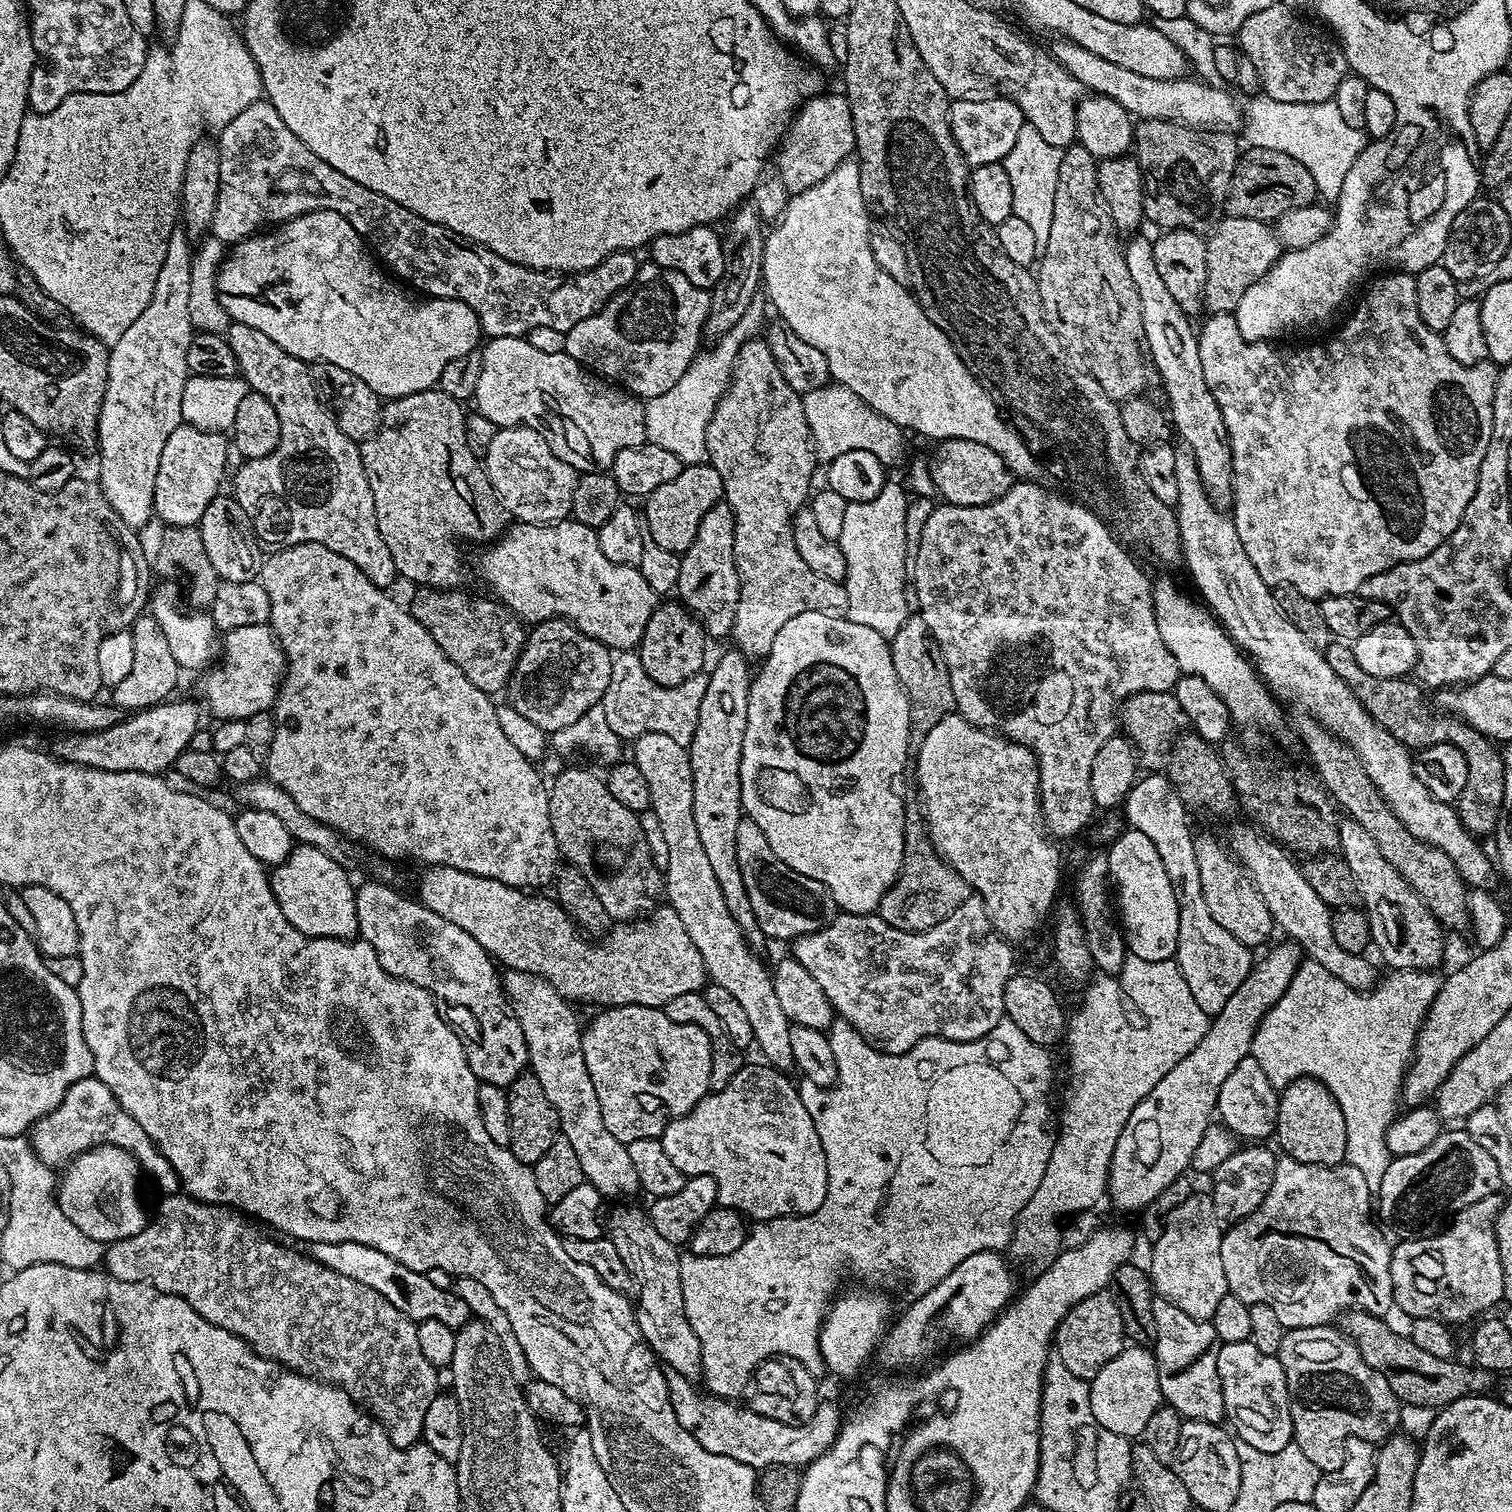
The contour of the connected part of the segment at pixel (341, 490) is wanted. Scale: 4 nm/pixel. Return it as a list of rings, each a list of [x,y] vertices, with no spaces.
[[[235,322],[227,326],[226,339],[237,359],[239,375],[249,384],[251,391],[262,394],[262,398],[274,406],[280,427],[278,446],[274,446],[274,450],[262,458],[244,460],[232,480],[231,491],[238,506],[246,510],[246,518],[250,518],[254,526],[257,541],[264,543],[265,540],[271,546],[318,542],[334,550],[334,554],[350,558],[350,562],[354,562],[354,566],[358,566],[358,570],[362,570],[362,574],[366,574],[374,586],[391,589],[391,584],[398,580],[398,573],[390,546],[386,546],[386,542],[382,542],[382,534],[378,534],[374,494],[370,494],[370,482],[362,466],[360,444],[342,434],[335,415],[329,409],[328,412],[324,409],[325,401],[318,395],[316,381],[312,379],[305,361],[294,358],[294,354],[286,354],[278,342],[270,342],[270,338],[266,338],[262,330],[254,330],[254,326]]]

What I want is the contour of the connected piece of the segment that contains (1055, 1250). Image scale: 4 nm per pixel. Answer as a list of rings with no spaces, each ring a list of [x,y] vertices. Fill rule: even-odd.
[[[1129,955],[1125,959],[1124,965],[1120,967],[1118,979],[1120,981],[1116,981],[1116,978],[1108,974],[1097,975],[1083,989],[1083,991],[1085,990],[1084,1009],[1081,1010],[1080,1016],[1074,1017],[1073,1020],[1071,1017],[1066,1024],[1068,1068],[1072,1073],[1068,1076],[1068,1093],[1064,1096],[1064,1109],[1058,1112],[1058,1131],[1054,1136],[1050,1162],[1046,1162],[1046,1174],[1042,1174],[1042,1182],[1038,1182],[1038,1190],[1034,1190],[1034,1194],[1030,1194],[1030,1202],[1026,1202],[1026,1206],[1022,1206],[1022,1210],[1016,1215],[1016,1231],[1012,1233],[1012,1243],[1010,1245],[1010,1252],[1013,1252],[1018,1259],[1029,1260],[1032,1264],[1044,1266],[1055,1260],[1062,1251],[1062,1225],[1065,1221],[1075,1216],[1077,1212],[1095,1209],[1097,1207],[1095,1204],[1100,1199],[1102,1201],[1105,1199],[1108,1190],[1110,1158],[1114,1154],[1118,1134],[1122,1134],[1122,1126],[1126,1126],[1134,1106],[1138,1106],[1138,1102],[1142,1102],[1142,1098],[1146,1098],[1146,1094],[1150,1094],[1150,1090],[1154,1090],[1154,1086],[1158,1086],[1158,1082],[1162,1082],[1162,1078],[1166,1078],[1166,1074],[1170,1074],[1170,1070],[1174,1070],[1174,1066],[1178,1066],[1178,1062],[1182,1062],[1182,1058],[1186,1058],[1186,1054],[1190,1054],[1190,1050],[1194,1050],[1194,1046],[1198,1046],[1198,1042],[1206,1034],[1210,1023],[1209,1016],[1198,1006],[1198,1002],[1194,1002],[1194,994],[1190,994],[1190,986],[1186,986],[1186,980],[1176,969],[1175,959],[1163,960],[1162,962],[1146,962],[1142,958]]]

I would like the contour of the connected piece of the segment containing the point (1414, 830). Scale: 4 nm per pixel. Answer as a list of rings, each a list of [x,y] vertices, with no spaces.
[[[1180,446],[1176,448],[1176,469],[1178,470],[1178,502],[1174,506],[1174,511],[1176,513],[1176,521],[1180,527],[1180,550],[1182,553],[1182,564],[1183,567],[1188,567],[1188,572],[1192,575],[1192,580],[1196,583],[1196,588],[1200,591],[1199,599],[1203,601],[1205,605],[1210,609],[1213,616],[1216,617],[1217,621],[1222,625],[1225,632],[1232,637],[1232,643],[1239,646],[1251,659],[1254,661],[1254,667],[1261,680],[1268,685],[1269,689],[1281,701],[1289,700],[1292,704],[1297,704],[1300,708],[1305,708],[1307,715],[1313,720],[1323,726],[1328,732],[1332,732],[1343,744],[1349,744],[1354,750],[1354,754],[1362,762],[1362,766],[1366,770],[1366,774],[1370,776],[1370,782],[1374,782],[1374,786],[1380,791],[1380,796],[1385,802],[1394,810],[1394,814],[1398,814],[1398,818],[1403,822],[1403,824],[1408,827],[1410,834],[1414,834],[1414,838],[1418,838],[1422,842],[1426,842],[1430,846],[1434,846],[1438,850],[1442,850],[1442,854],[1446,854],[1454,862],[1454,866],[1458,870],[1458,874],[1462,877],[1465,885],[1469,889],[1473,888],[1485,888],[1489,887],[1489,883],[1492,880],[1492,868],[1494,872],[1494,864],[1490,859],[1488,861],[1488,856],[1486,853],[1480,849],[1481,841],[1477,837],[1473,836],[1471,832],[1464,829],[1464,823],[1460,821],[1460,813],[1457,811],[1452,804],[1443,804],[1438,802],[1435,798],[1428,793],[1426,786],[1422,786],[1422,782],[1416,776],[1416,766],[1414,763],[1414,756],[1410,749],[1404,745],[1402,742],[1398,742],[1398,738],[1394,738],[1394,734],[1390,734],[1390,730],[1386,730],[1380,723],[1368,713],[1362,706],[1362,702],[1358,702],[1358,698],[1350,690],[1350,686],[1346,686],[1346,682],[1342,682],[1342,678],[1338,678],[1338,674],[1334,674],[1333,668],[1330,666],[1330,662],[1324,656],[1321,649],[1310,646],[1310,642],[1306,642],[1306,637],[1303,636],[1302,630],[1298,630],[1298,626],[1294,626],[1294,622],[1290,622],[1282,614],[1282,610],[1278,606],[1276,601],[1275,591],[1266,582],[1262,582],[1262,578],[1258,574],[1258,570],[1254,570],[1254,562],[1250,562],[1250,558],[1246,554],[1246,549],[1242,547],[1242,538],[1238,538],[1238,530],[1234,526],[1231,515],[1225,514],[1221,509],[1216,507],[1214,501],[1206,494],[1206,490],[1202,486],[1202,478],[1198,474],[1198,466],[1196,465],[1196,459],[1194,454],[1189,448]]]

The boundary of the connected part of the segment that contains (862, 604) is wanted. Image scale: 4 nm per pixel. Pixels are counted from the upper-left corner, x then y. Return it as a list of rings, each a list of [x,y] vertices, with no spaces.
[[[885,483],[883,490],[876,498],[870,498],[870,502],[849,504],[838,541],[842,558],[846,558],[846,574],[842,583],[848,599],[847,619],[862,626],[870,626],[870,630],[878,630],[878,634],[889,638],[898,634],[898,630],[908,621],[910,615],[910,592],[906,587],[906,577],[910,572],[910,549],[906,542],[906,509],[910,496],[905,485],[900,484]]]

